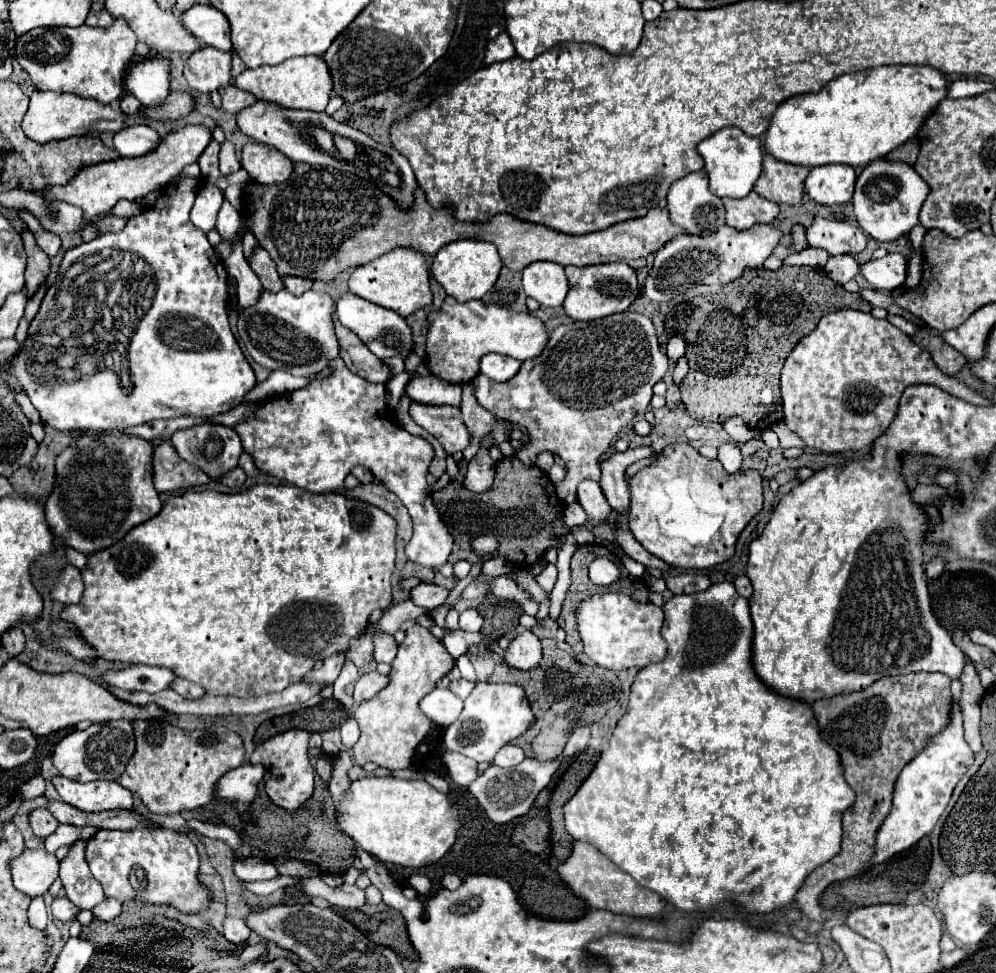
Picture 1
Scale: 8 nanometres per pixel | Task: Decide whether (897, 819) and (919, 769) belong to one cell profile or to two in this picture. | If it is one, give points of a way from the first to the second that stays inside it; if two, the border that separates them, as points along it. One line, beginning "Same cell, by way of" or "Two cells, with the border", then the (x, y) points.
Same cell, by way of (908, 793)

